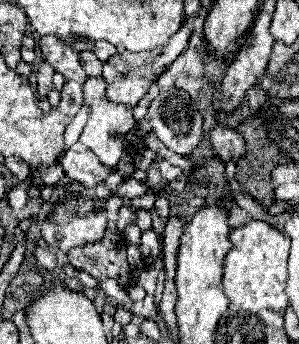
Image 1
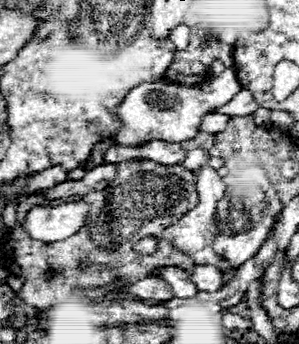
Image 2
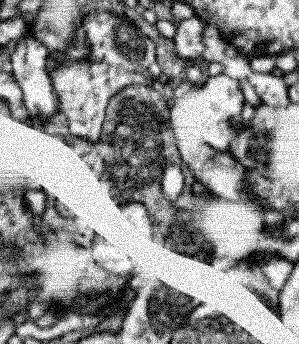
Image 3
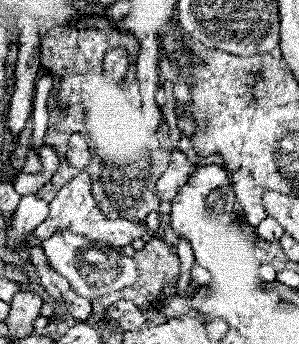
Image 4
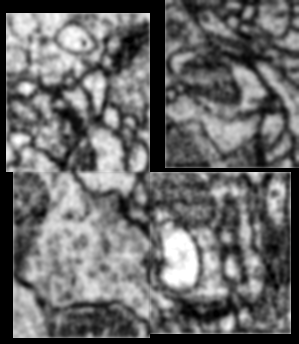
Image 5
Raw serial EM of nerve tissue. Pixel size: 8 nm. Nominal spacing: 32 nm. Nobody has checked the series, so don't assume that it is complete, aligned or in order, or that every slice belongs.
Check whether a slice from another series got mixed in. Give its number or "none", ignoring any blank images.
1

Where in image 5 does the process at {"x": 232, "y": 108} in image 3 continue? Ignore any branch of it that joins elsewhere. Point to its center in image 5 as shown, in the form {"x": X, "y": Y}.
{"x": 95, "y": 169}

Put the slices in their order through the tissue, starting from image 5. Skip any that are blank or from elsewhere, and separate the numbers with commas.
5, 2, 4, 3

